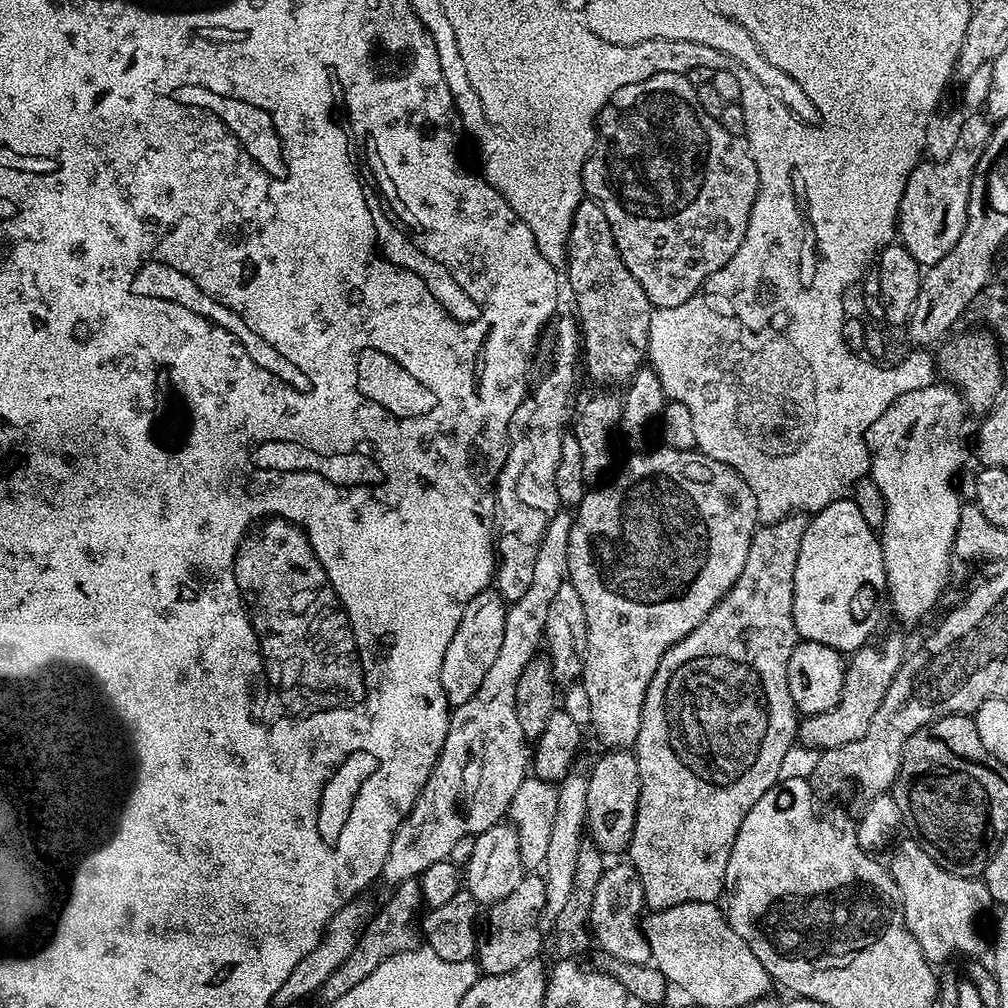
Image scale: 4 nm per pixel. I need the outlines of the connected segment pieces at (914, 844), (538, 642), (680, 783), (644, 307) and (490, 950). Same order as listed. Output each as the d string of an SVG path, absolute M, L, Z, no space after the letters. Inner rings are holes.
M901 839L891 849L892 861L887 861L886 867L900 891L906 926L928 963L941 966L951 956L980 956L987 948L989 951L990 932L984 929L984 915L994 901L983 879L942 870L942 866L926 854L919 840L907 839Z
M561 510L554 514L554 518L550 518L550 522L546 526L546 534L542 538L542 542L538 546L538 558L534 558L534 579L530 581L530 590L526 590L526 594L522 594L522 598L518 598L517 600L511 601L507 605L508 613L506 614L506 630L502 630L502 646L498 649L498 658L494 658L494 663L490 666L490 671L487 672L486 678L482 678L482 686L478 686L478 691L474 693L474 698L470 698L470 702L462 702L462 706L458 706L451 713L450 719L448 721L448 733L446 734L446 742L442 746L442 750L440 751L440 757L438 758L438 762L434 766L434 770L430 774L430 778L426 782L426 786L420 789L420 797L416 799L416 804L412 808L412 813L406 817L403 822L398 826L398 830L394 834L394 842L390 842L390 854L386 854L386 862L384 863L384 871L382 873L383 883L388 883L388 886L395 886L397 884L402 883L404 880L414 880L419 878L419 876L424 873L426 870L426 866L434 866L434 862L442 862L443 860L448 859L448 855L450 854L450 849L457 844L461 838L466 838L467 836L481 836L486 830L490 830L490 826L494 826L495 824L501 823L508 815L508 807L510 806L510 802L514 802L514 793L518 791L518 786L522 786L522 782L526 779L529 779L530 776L530 744L529 741L525 740L524 735L522 734L522 725L518 722L518 714L516 713L516 707L514 706L514 690L518 690L518 678L522 678L522 670L526 670L526 662L530 662L530 658L534 658L542 648L542 641L544 639L544 627L546 626L546 613L550 611L550 602L554 598L554 594L558 590L558 586L562 586L566 583L568 579L568 555L570 554L570 530L572 529L572 517L573 513L568 510Z
M793 514L773 524L757 527L750 542L750 554L746 554L746 566L742 566L742 574L738 574L738 582L730 586L728 593L716 603L710 614L706 614L706 618L702 618L700 625L691 634L666 650L662 662L658 662L658 670L654 670L654 678L646 690L642 722L634 745L640 775L640 797L638 814L634 818L634 834L626 853L627 863L631 864L642 882L644 902L649 909L659 910L686 902L716 902L725 895L726 862L730 862L730 850L734 846L734 838L738 838L742 818L754 810L754 802L758 802L766 790L776 787L782 758L797 743L798 713L794 698L790 698L788 667L790 654L794 654L798 643L794 626L794 566L798 566L798 546L807 525L808 520L803 515Z
M581 199L578 210L574 210L568 231L567 272L576 299L575 315L582 333L582 364L587 379L589 376L600 384L596 386L627 385L648 355L648 331L654 309L646 290L638 286L638 278L626 270L610 222L606 222L606 214L602 214L602 206L596 200Z
M525 874L522 882L514 886L511 894L506 894L498 903L491 905L488 912L488 929L483 929L482 942L477 943L475 955L480 971L485 976L510 974L522 962L537 959L540 952L540 920L546 906L546 886L540 874Z

